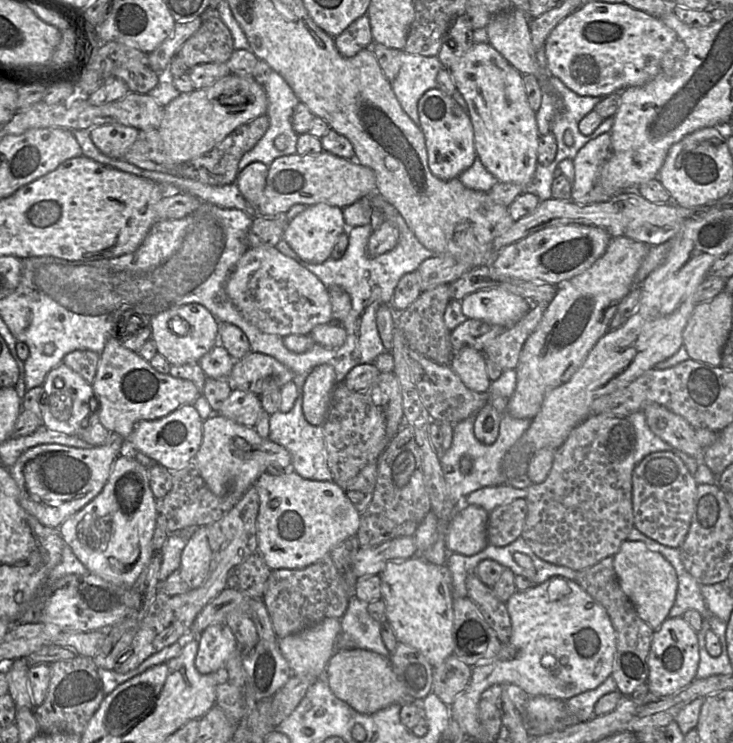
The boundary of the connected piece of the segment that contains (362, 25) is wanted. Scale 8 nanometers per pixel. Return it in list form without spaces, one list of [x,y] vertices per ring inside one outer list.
[[[367,14],[355,20],[344,32],[334,38],[339,53],[351,58],[374,43],[370,20]]]

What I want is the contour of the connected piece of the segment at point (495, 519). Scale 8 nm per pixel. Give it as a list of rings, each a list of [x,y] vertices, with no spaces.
[[[523,498],[494,508],[488,514],[488,544],[502,547],[516,540],[521,535],[526,515],[527,503]]]

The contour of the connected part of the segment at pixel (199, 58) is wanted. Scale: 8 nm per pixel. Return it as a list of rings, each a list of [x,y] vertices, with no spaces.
[[[220,17],[203,21],[201,27],[181,46],[179,57],[188,69],[204,63],[226,63],[234,51],[232,35]]]

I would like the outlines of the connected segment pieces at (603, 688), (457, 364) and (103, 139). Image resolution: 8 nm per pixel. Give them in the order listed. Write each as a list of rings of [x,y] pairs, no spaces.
[[[611,675],[595,689],[587,690],[565,701],[568,714],[576,722],[586,722],[595,717],[594,706],[605,694],[616,691],[617,685]]]
[[[463,346],[455,352],[450,367],[469,389],[479,394],[488,392],[491,381],[482,351]]]
[[[120,124],[89,127],[90,138],[104,155],[122,159],[138,137],[139,130]]]

